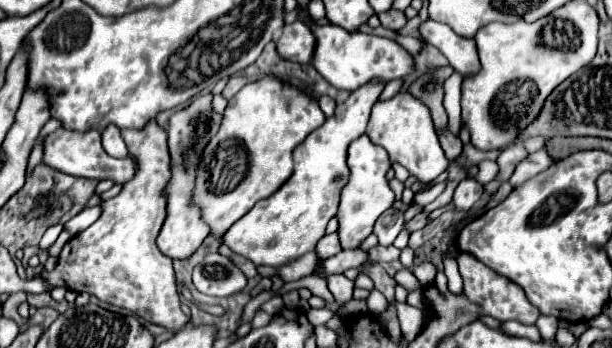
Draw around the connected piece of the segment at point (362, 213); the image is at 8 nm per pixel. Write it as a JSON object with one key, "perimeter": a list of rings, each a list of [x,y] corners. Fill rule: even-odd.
{"perimeter":[[[367,134],[359,136],[357,140],[353,140],[349,144],[347,164],[351,168],[351,176],[349,176],[349,182],[347,182],[345,190],[341,192],[341,204],[339,204],[339,212],[337,212],[339,236],[341,236],[341,246],[343,248],[357,248],[373,232],[375,220],[387,208],[391,208],[391,204],[395,200],[395,194],[389,188],[387,178],[385,178],[385,172],[391,168],[389,156],[381,146],[373,144]]]}

